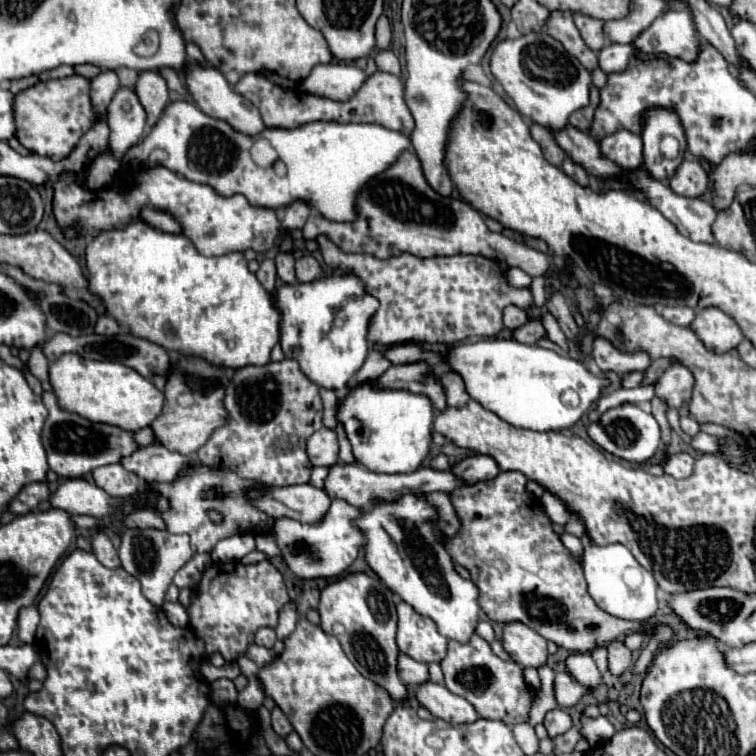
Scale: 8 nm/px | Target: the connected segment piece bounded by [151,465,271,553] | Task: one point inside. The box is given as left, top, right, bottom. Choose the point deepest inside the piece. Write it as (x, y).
(195, 491)

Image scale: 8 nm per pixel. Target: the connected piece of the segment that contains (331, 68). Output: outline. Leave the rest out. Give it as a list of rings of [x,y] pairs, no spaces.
[[[355,63],[317,65],[301,83],[301,89],[321,97],[331,97],[335,101],[347,101],[357,93],[359,85],[363,85],[367,77],[369,75]]]

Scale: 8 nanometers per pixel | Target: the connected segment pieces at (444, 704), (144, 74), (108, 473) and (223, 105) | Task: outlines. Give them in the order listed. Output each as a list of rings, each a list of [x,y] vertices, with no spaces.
[[[433,681],[419,685],[417,699],[433,717],[439,717],[447,723],[471,723],[479,719],[477,709],[467,699],[453,695],[445,685]]]
[[[141,71],[137,80],[142,83],[144,89],[143,97],[146,104],[143,112],[145,114],[147,111],[147,121],[151,127],[159,119],[169,101],[169,89],[165,79],[157,71]]]
[[[121,463],[103,465],[103,467],[95,469],[93,479],[95,479],[95,485],[99,485],[103,491],[107,491],[113,497],[135,495],[137,489],[141,487],[141,479],[135,473],[123,469]]]
[[[189,65],[187,67],[187,89],[203,113],[207,113],[209,117],[227,121],[235,131],[247,133],[247,135],[259,135],[265,129],[259,109],[255,109],[255,105],[251,101],[247,101],[245,97],[235,93],[219,69],[215,69],[215,67],[205,69],[199,65]]]

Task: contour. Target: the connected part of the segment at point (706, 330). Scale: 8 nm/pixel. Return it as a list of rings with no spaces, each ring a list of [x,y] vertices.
[[[715,307],[701,309],[695,321],[691,323],[691,329],[713,353],[727,353],[735,349],[739,341],[743,341],[739,325],[729,315],[725,315]]]

